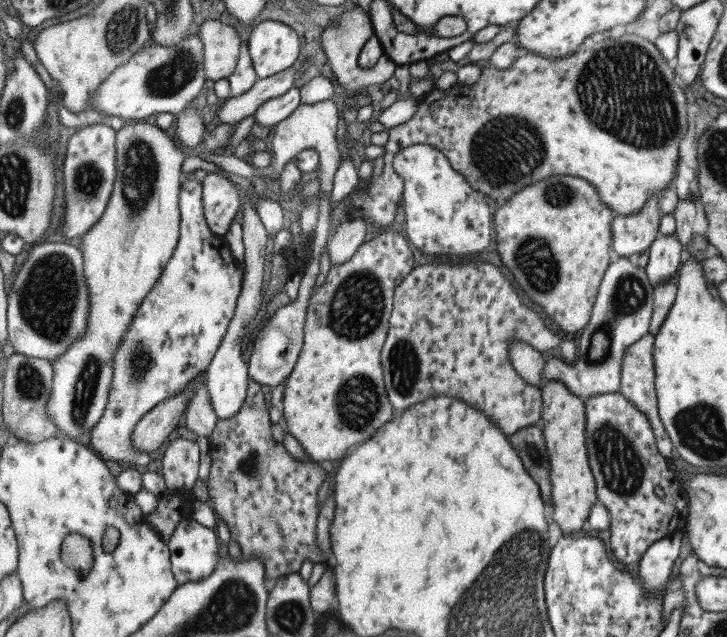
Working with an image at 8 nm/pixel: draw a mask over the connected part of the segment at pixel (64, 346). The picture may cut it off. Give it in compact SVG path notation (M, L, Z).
M66 241L38 243L29 248L24 263L18 264L16 278L7 296L8 342L18 354L25 357L42 358L54 364L88 328L88 283L84 277L84 257L82 251Z

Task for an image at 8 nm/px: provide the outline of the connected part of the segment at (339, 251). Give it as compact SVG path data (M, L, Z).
M351 214L346 222L339 224L336 234L331 236L327 242L328 253L330 253L330 264L344 263L366 242L368 234L368 223L366 219Z

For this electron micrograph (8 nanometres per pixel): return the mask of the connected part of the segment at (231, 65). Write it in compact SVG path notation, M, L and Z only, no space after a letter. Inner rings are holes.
M218 21L204 22L198 30L204 43L206 78L217 81L230 77L239 62L243 43L238 30Z

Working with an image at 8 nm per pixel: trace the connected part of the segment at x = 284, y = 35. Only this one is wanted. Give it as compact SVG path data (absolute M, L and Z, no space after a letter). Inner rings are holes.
M266 20L258 24L247 43L259 79L272 78L289 70L300 56L298 34L282 22Z

